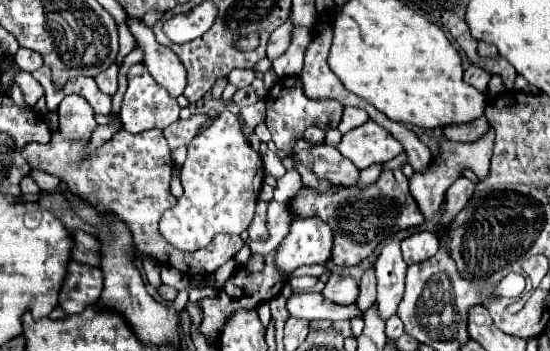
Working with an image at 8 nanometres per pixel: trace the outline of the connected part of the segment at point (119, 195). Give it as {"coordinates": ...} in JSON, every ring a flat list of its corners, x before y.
{"coordinates":[[71,94,63,98,63,106,59,106,59,130,53,134,53,140,45,146,33,144,25,146,21,154,35,170,45,170,53,176,59,176,67,184,69,192,83,198,91,206,95,206,101,214,115,216,125,222,133,236,135,256,139,260,153,258,159,264,173,266,181,270,185,276,209,276,227,260,231,260,241,246,245,244,241,236,215,236,209,242,209,250,183,252,173,248,159,232,159,218,173,202,177,202,169,192,171,182,171,150,167,140,159,130,147,130,141,134,129,134,127,130,117,132,109,142,105,142,91,158,83,160,83,150,89,144,91,132,95,130,95,112,85,102,85,98]]}

